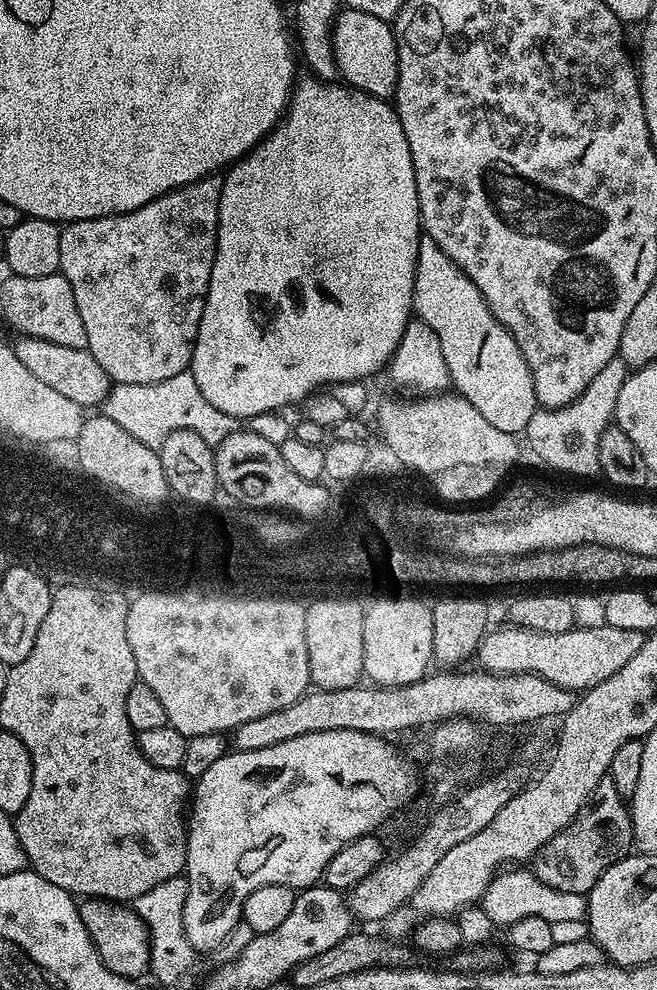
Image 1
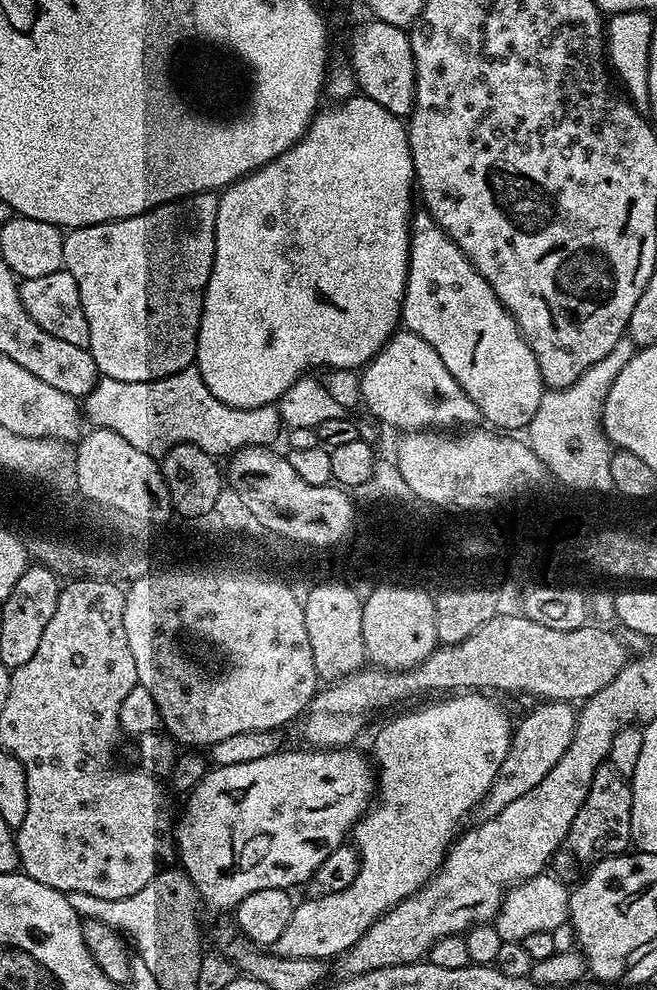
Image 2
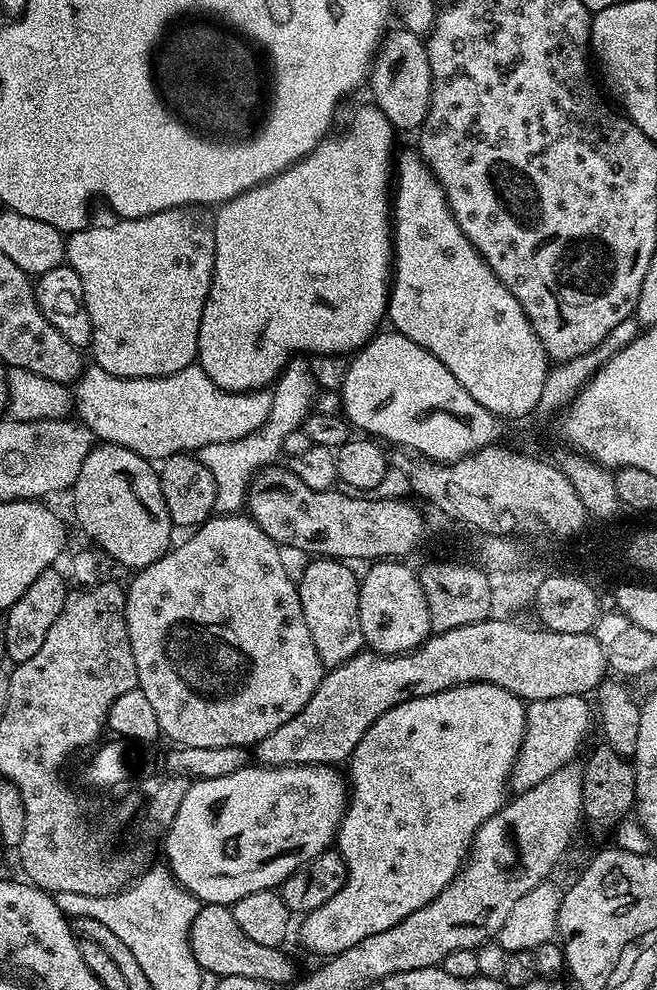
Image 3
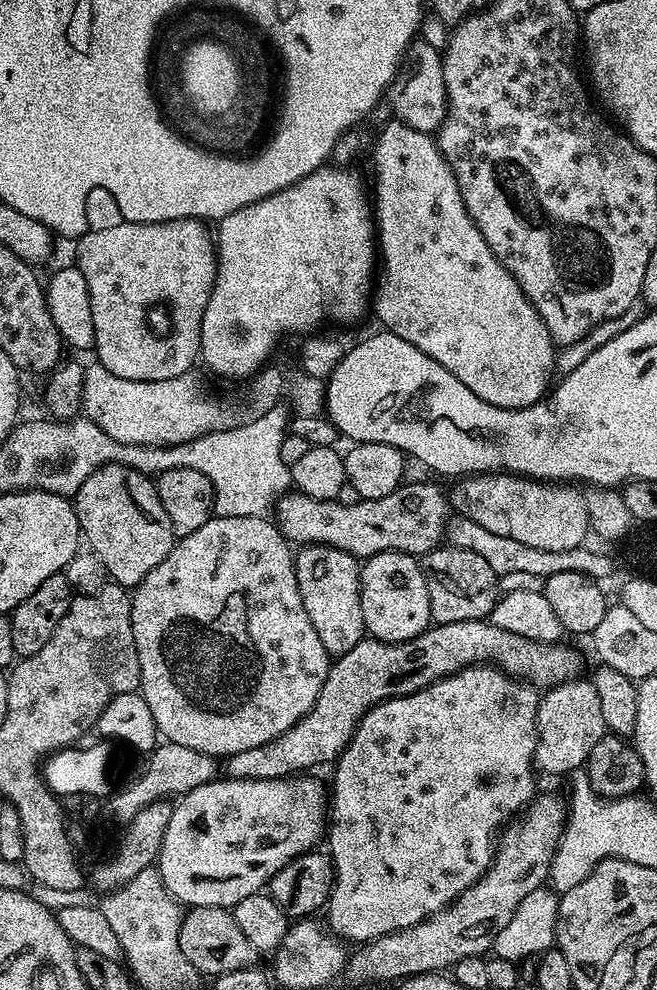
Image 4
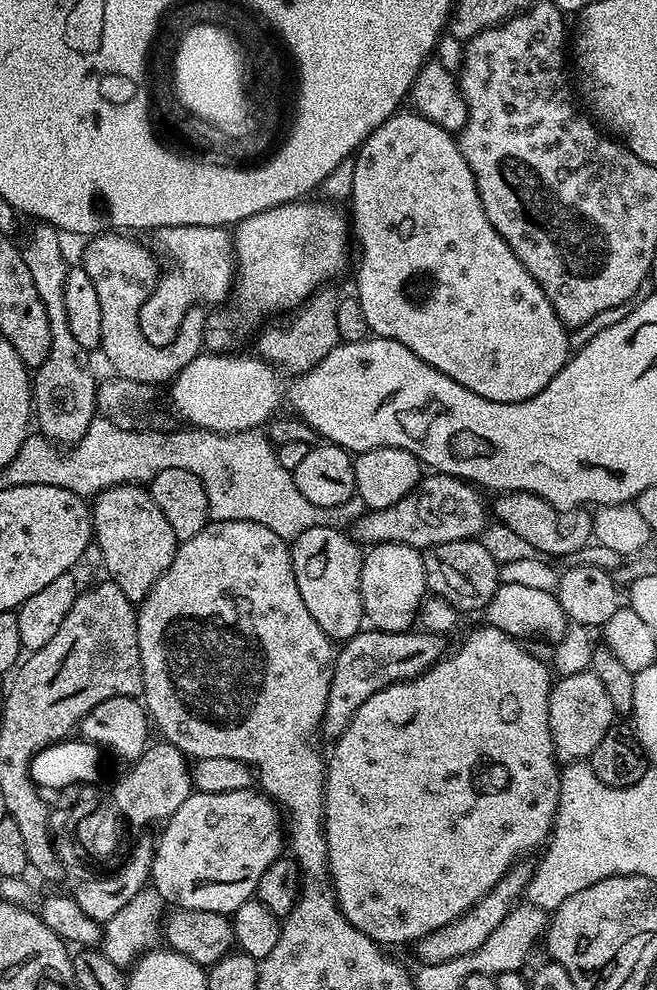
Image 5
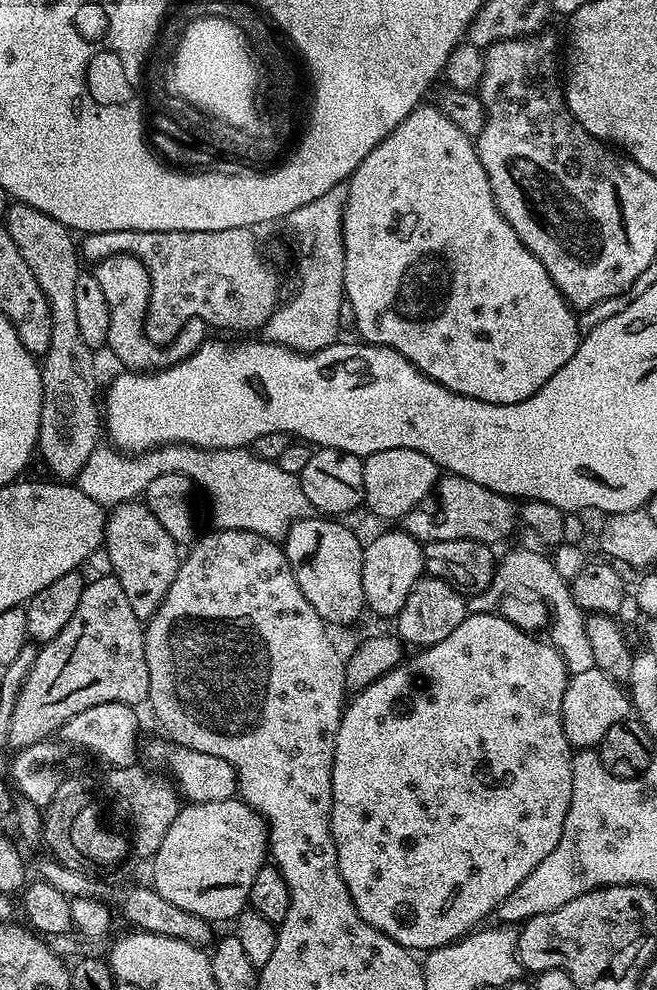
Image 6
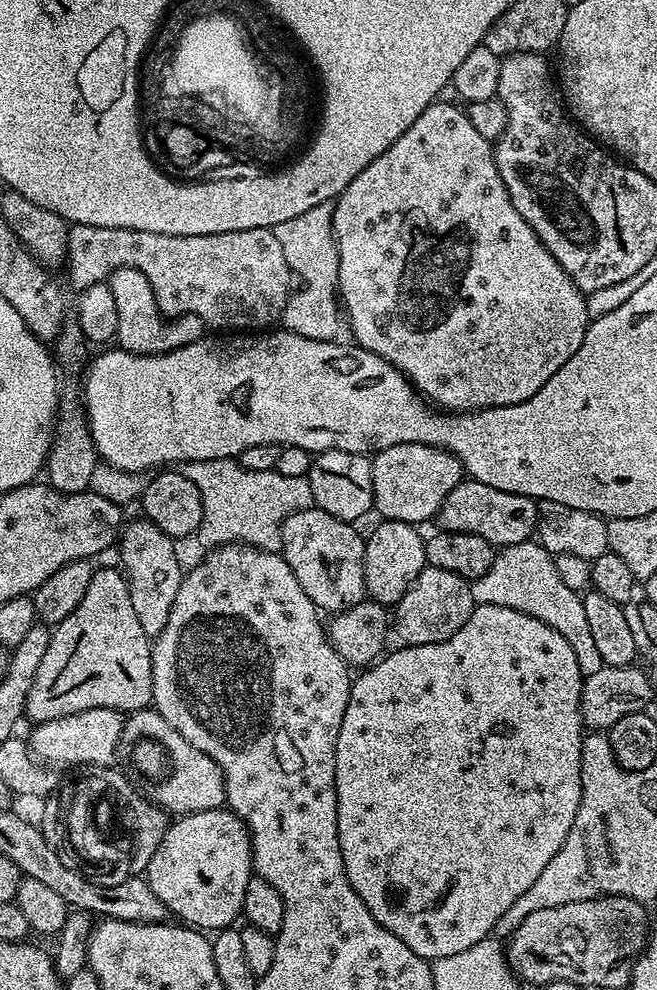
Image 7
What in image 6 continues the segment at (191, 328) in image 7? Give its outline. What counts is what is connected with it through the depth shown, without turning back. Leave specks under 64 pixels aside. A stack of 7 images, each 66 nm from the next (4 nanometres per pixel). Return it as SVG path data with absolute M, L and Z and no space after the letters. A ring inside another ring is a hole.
M114 254L105 260L95 261L94 275L98 278L98 286L102 286L102 291L106 294L106 303L110 305L110 334L108 335L106 348L107 351L112 351L124 363L123 367L125 369L138 372L154 372L158 368L169 368L172 364L182 362L187 356L194 354L194 350L198 350L204 344L204 341L209 339L210 329L201 320L186 322L186 326L182 326L182 330L178 330L178 334L163 346L152 339L146 331L146 313L149 311L152 299L150 278L146 266L138 258L126 254Z

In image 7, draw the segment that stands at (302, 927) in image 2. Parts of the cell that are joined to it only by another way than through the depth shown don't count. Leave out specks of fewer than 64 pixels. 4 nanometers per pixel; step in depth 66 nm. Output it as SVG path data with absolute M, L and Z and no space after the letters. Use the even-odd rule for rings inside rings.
M477 604L470 614L470 618L467 618L466 624L445 641L434 642L432 645L410 645L398 648L397 652L390 653L391 651L389 651L387 654L381 655L375 663L365 667L361 671L364 673L360 677L357 675L352 682L350 702L346 702L346 714L342 718L342 730L338 730L338 746L336 747L338 842L342 850L342 862L346 866L346 878L350 878L350 886L354 886L358 898L362 898L362 902L366 902L366 910L370 910L370 914L374 914L376 921L382 926L386 926L386 930L390 930L390 934L402 938L402 942L406 942L406 946L410 946L410 950L414 950L414 954L431 962L446 958L450 954L458 954L461 950L468 950L470 946L489 939L493 935L493 928L498 918L502 917L502 914L530 886L534 886L539 874L549 865L551 858L554 854L558 854L563 842L566 841L566 836L570 833L570 826L574 823L574 814L578 814L580 809L580 799L582 798L582 741L584 741L586 729L584 719L580 717L580 695L585 673L580 672L574 650L558 630L552 629L546 622L540 621L538 617L534 617L530 613L519 612L517 609L510 609L506 606Z

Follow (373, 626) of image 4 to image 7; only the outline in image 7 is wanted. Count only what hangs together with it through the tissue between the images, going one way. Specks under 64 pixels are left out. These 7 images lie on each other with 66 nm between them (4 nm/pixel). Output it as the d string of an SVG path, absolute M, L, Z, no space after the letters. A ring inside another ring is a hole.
M385 519L379 523L364 541L364 587L376 603L395 606L426 565L425 537L416 533L415 524Z

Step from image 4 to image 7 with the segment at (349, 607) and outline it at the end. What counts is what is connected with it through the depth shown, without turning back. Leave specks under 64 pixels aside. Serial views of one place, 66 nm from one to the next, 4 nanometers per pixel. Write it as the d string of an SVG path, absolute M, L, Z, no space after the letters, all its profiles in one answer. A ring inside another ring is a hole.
M315 506L298 510L284 520L280 531L280 547L284 560L294 570L294 578L302 590L316 604L317 609L328 614L344 612L359 600L365 599L364 541L346 520L334 518Z

